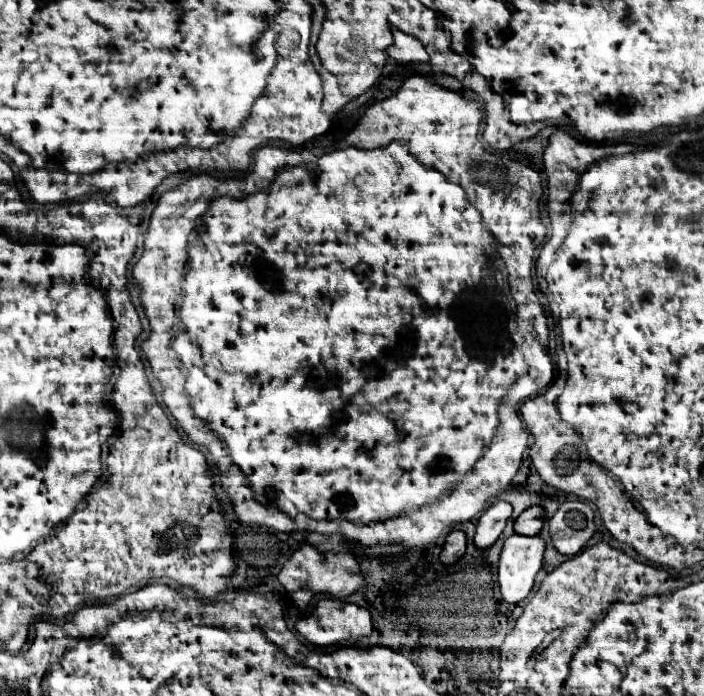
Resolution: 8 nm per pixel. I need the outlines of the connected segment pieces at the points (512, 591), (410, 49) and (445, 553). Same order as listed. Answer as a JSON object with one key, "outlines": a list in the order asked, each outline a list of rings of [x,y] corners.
{"outlines":[[[[513,534],[505,540],[497,580],[503,600],[517,604],[529,596],[535,576],[541,570],[545,552],[545,542],[539,536],[519,536]]],[[[393,30],[393,46],[387,48],[387,54],[397,62],[427,62],[429,54],[421,46],[421,42],[409,34],[403,34],[401,30]]],[[[453,530],[449,536],[447,536],[447,542],[441,550],[441,562],[445,566],[451,566],[455,564],[463,554],[465,554],[465,546],[467,546],[467,540],[465,540],[465,534],[461,530]]]]}

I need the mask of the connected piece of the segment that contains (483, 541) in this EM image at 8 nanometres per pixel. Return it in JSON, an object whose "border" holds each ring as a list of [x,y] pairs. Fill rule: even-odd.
{"border":[[[495,502],[489,510],[485,510],[477,522],[475,548],[487,550],[489,546],[493,546],[493,542],[503,532],[509,516],[511,516],[511,504],[507,504],[507,502]]]}

